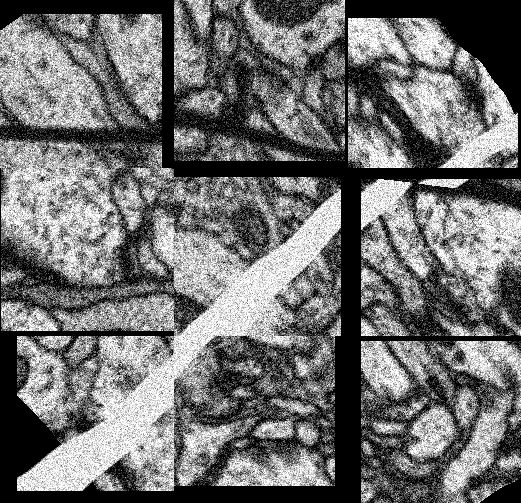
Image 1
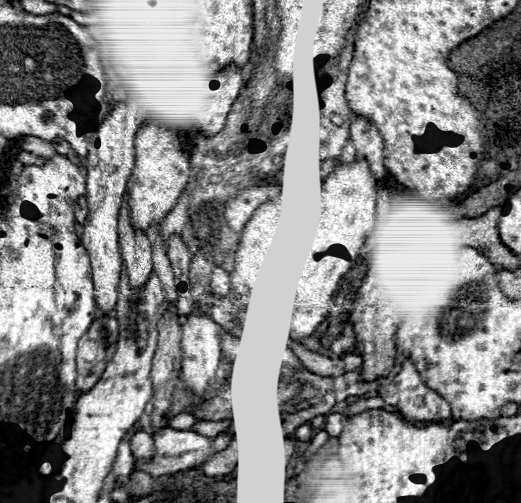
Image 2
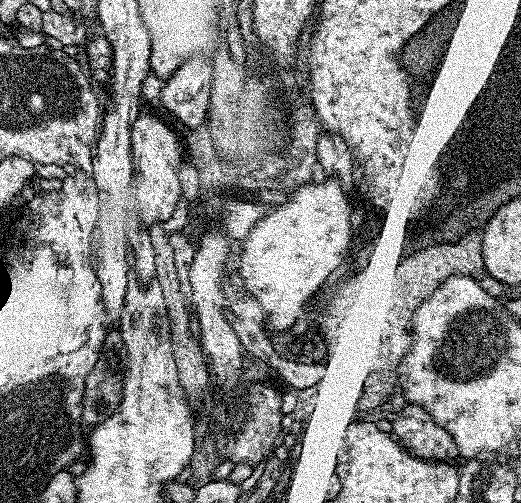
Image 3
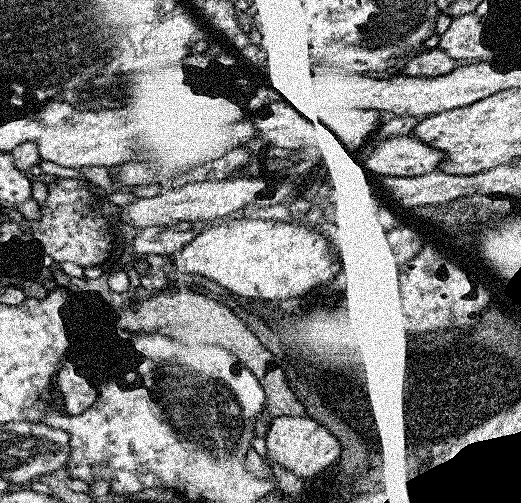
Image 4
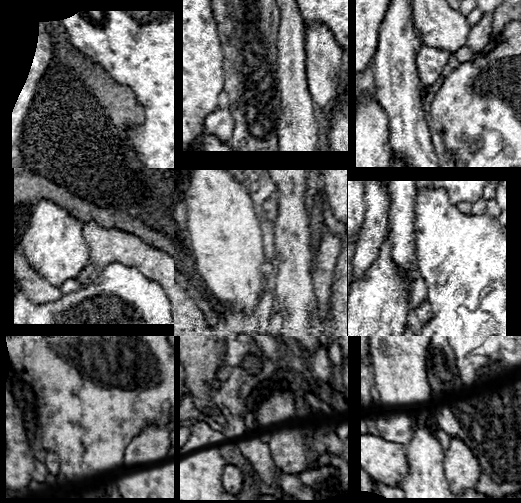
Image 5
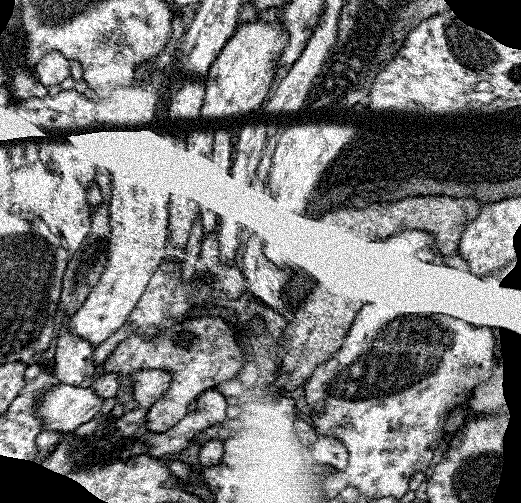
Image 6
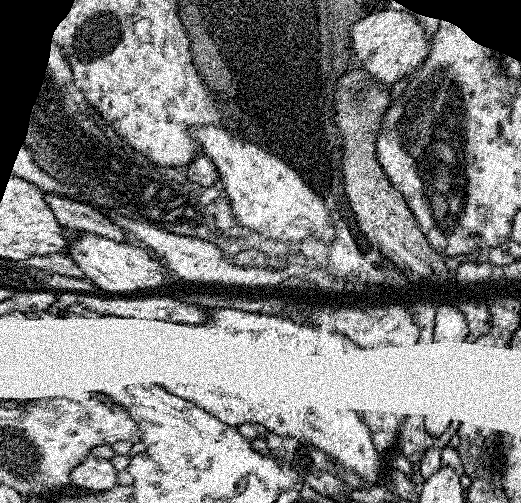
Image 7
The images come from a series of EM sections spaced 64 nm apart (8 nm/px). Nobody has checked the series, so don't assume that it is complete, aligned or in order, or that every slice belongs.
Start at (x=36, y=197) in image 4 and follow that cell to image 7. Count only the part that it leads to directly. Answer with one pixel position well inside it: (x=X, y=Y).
(x=432, y=462)

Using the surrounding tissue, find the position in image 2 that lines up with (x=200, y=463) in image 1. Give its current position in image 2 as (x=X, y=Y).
(x=423, y=402)

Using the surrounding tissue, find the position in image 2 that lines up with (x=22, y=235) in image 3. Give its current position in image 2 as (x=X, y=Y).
(x=0, y=201)

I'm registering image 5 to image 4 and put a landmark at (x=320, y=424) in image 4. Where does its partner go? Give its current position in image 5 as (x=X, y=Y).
(x=72, y=211)

